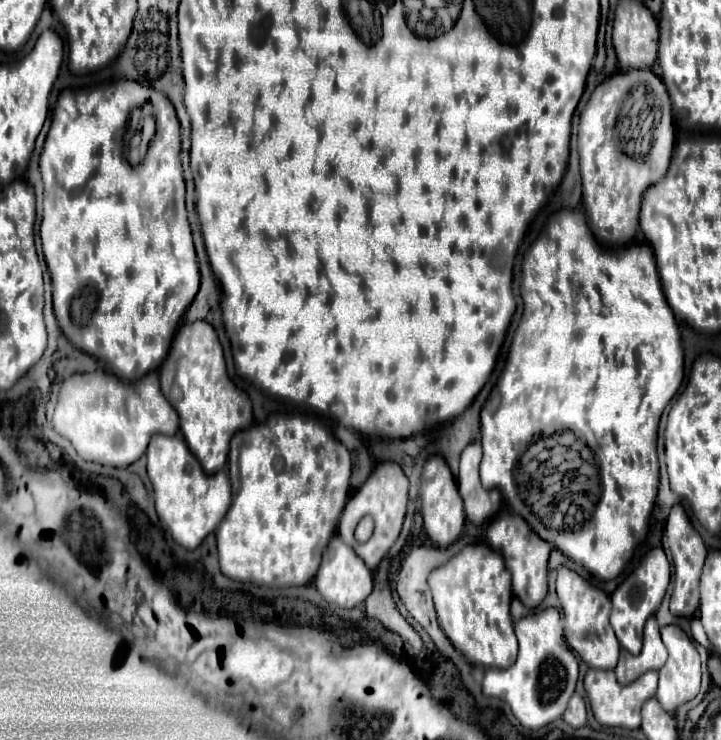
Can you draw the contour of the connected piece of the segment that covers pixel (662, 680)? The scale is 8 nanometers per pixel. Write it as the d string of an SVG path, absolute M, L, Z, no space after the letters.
M675 624L663 626L661 628L661 638L665 648L669 650L669 660L665 662L665 666L659 670L659 688L657 688L657 700L661 702L661 706L669 712L675 714L675 710L693 700L699 692L701 686L701 660L699 660L699 652L693 646L693 642L689 640L689 636Z

